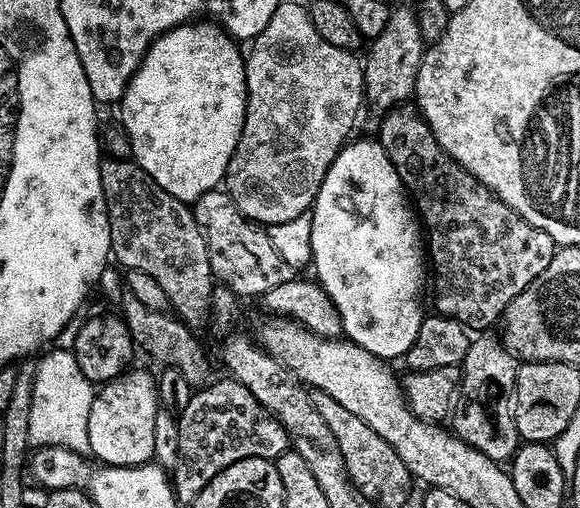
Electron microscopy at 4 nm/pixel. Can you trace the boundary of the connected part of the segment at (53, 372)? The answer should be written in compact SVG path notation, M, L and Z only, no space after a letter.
M50 348L42 356L42 363L39 361L34 371L32 417L28 420L28 436L31 443L38 448L63 446L85 455L90 449L88 414L92 412L95 383L89 382L84 372L80 372L80 364L76 364L73 349Z

